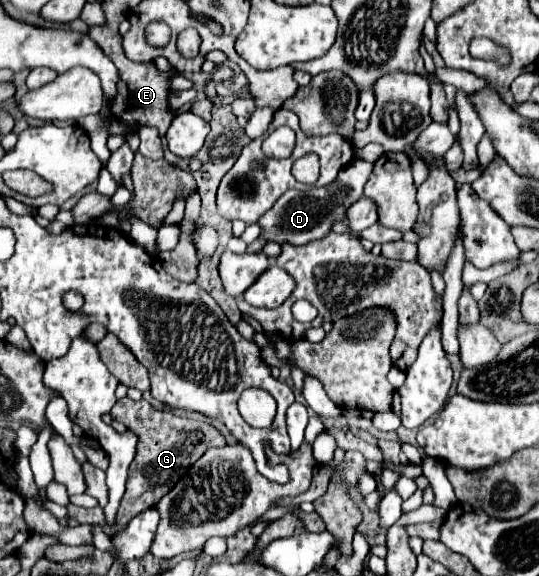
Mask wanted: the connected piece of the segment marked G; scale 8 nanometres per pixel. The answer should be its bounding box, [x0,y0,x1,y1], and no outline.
[97,397,225,533]

